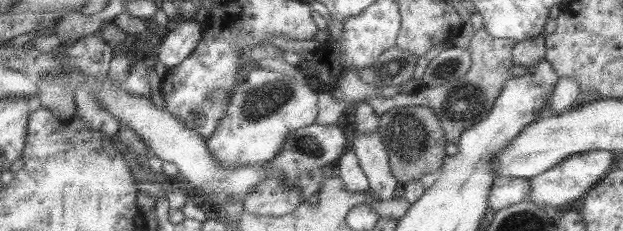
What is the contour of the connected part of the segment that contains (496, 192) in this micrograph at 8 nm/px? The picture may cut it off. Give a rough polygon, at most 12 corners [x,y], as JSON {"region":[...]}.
{"region":[[498,177],[487,194],[487,211],[519,203],[529,181]]}

